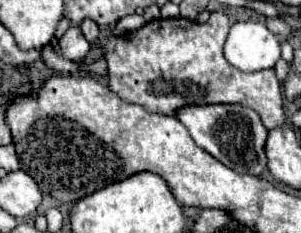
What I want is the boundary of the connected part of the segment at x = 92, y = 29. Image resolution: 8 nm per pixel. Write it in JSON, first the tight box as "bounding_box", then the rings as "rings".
{"bounding_box":[80,19,100,43],"rings":[[[86,19],[86,21],[80,25],[80,29],[82,29],[84,37],[86,37],[90,43],[94,43],[94,41],[100,37],[100,27],[98,27],[92,19]]]}

